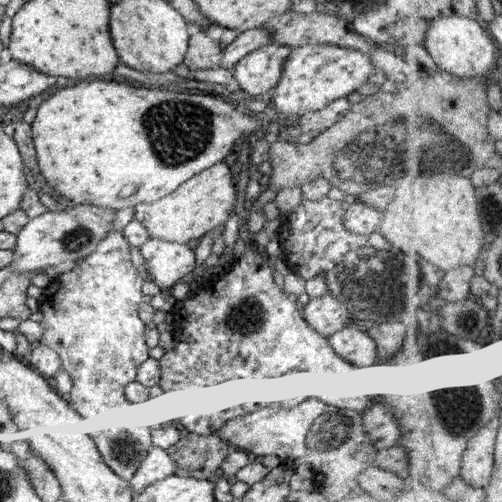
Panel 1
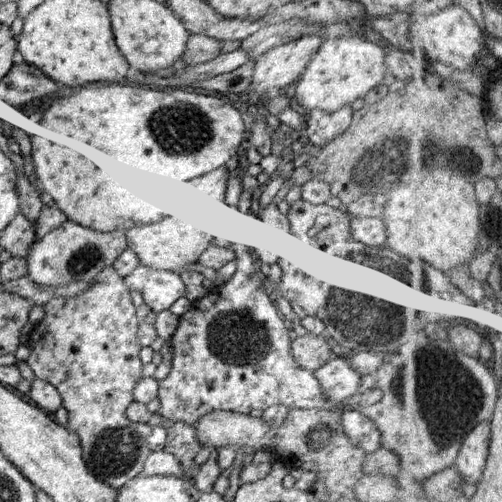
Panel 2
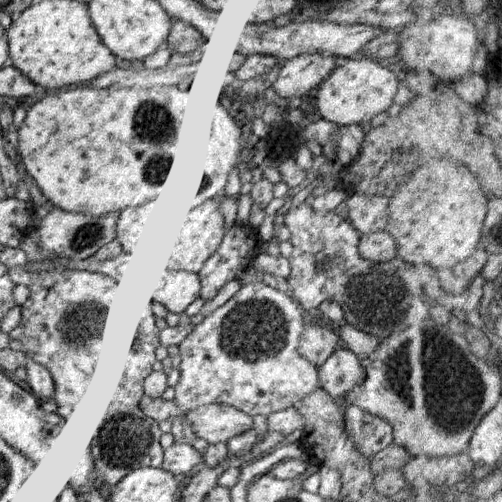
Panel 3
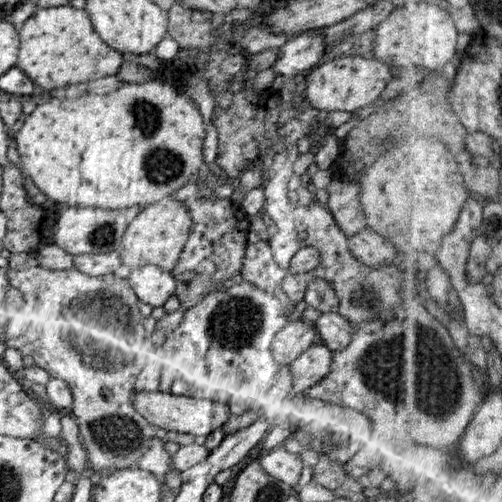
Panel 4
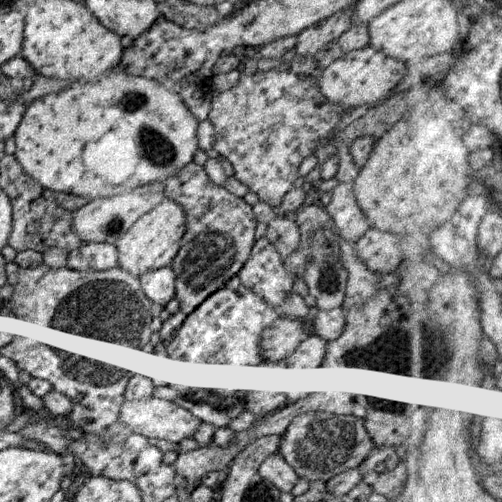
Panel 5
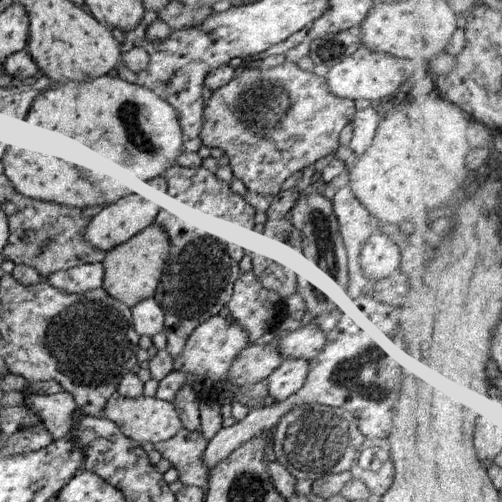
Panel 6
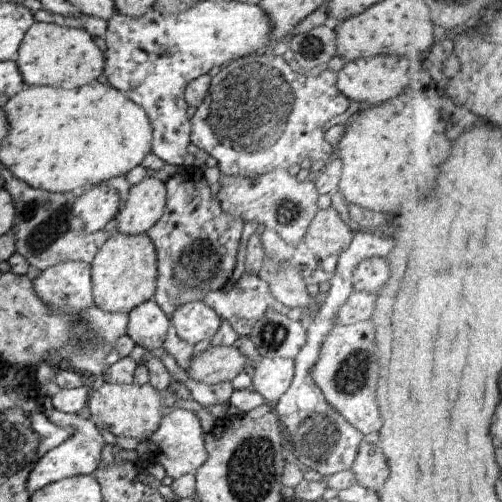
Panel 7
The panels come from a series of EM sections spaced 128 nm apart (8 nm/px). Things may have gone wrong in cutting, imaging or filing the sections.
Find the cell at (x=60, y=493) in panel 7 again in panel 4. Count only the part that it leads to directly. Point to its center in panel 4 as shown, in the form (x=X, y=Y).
(x=130, y=495)

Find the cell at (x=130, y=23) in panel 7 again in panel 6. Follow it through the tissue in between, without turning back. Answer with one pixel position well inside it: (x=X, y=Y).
(x=175, y=71)

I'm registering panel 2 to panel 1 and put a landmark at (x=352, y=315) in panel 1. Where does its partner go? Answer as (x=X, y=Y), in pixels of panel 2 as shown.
(x=347, y=345)

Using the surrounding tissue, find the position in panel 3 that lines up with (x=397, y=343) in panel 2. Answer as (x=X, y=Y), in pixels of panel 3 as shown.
(x=404, y=333)

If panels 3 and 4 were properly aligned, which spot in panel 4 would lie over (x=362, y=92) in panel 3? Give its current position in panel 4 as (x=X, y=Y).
(x=346, y=85)

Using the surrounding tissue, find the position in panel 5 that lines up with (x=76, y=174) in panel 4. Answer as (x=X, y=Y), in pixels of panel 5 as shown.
(x=81, y=168)

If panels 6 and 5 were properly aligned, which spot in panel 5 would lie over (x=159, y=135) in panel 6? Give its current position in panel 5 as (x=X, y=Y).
(x=159, y=129)

